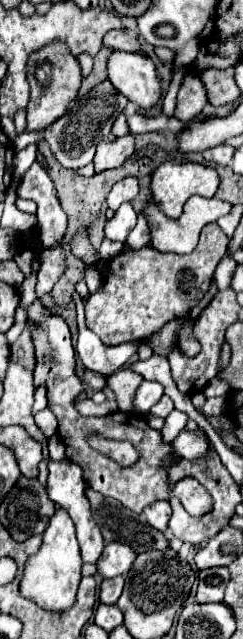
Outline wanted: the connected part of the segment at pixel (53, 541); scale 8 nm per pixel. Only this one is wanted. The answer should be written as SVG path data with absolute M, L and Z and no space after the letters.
M57 510L47 530L43 532L41 548L35 554L31 554L25 562L19 592L23 598L35 602L39 608L47 612L65 612L75 604L79 582L81 582L81 554L75 536L75 524L71 524L67 512Z

